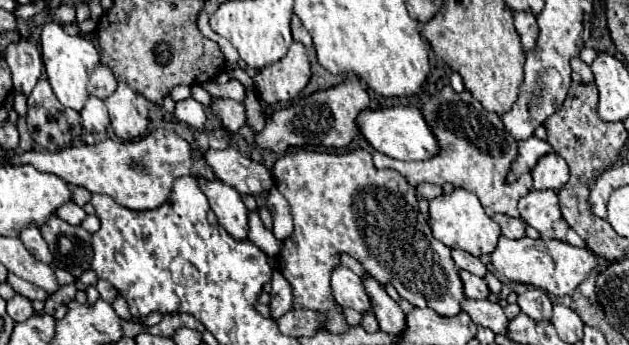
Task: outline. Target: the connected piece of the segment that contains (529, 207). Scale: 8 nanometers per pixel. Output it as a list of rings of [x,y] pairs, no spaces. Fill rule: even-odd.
[[[531,190],[519,200],[519,214],[527,226],[533,226],[541,238],[553,238],[553,222],[561,220],[555,190]]]

